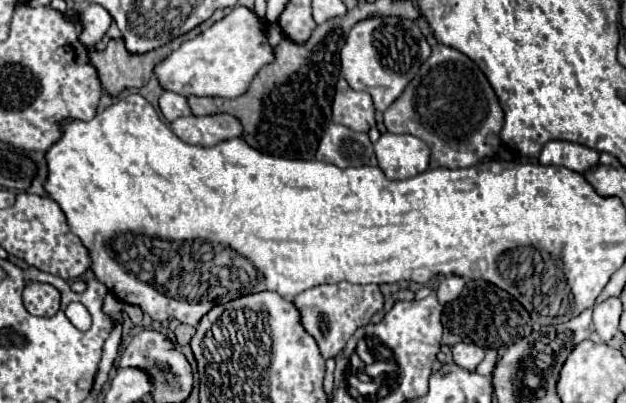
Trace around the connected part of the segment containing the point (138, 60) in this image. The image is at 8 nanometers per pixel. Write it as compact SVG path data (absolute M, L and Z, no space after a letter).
M200 27L184 33L182 37L172 39L170 43L166 43L166 45L162 45L162 47L158 47L158 49L152 49L152 51L148 51L148 53L142 53L142 55L132 55L132 53L126 49L126 45L124 45L122 39L110 39L108 49L104 49L104 51L100 51L100 53L90 53L90 61L92 61L92 65L98 69L98 75L100 75L100 81L102 81L102 87L106 89L106 93L110 93L112 97L116 97L122 89L146 85L148 79L152 77L154 65L160 63L164 57L168 57L174 49L178 49L178 47L182 45L182 41L188 41L188 39L196 37L198 33L200 33Z

